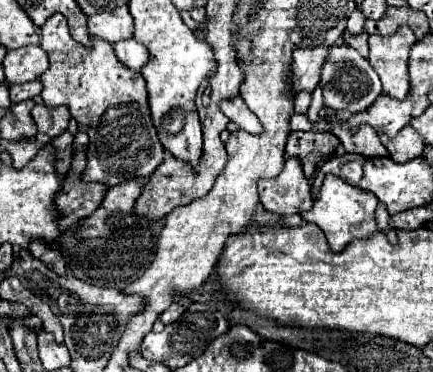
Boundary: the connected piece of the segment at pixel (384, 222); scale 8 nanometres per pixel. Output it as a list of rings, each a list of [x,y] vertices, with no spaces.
[[[377,205],[375,219],[377,219],[377,229],[379,229],[381,233],[385,233],[391,243],[397,243],[397,233],[395,233],[395,229],[389,225],[389,213],[387,213],[387,209],[385,209],[383,205]]]

